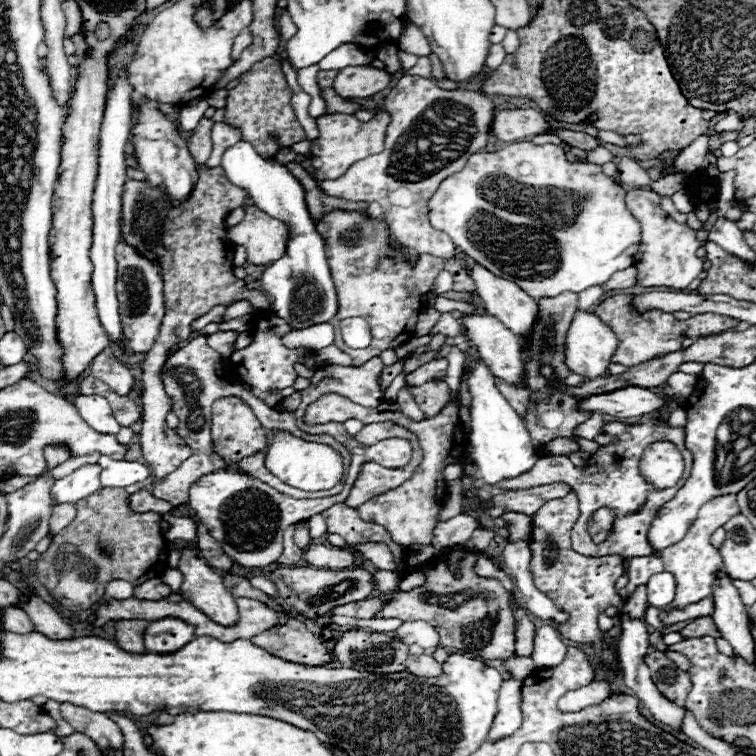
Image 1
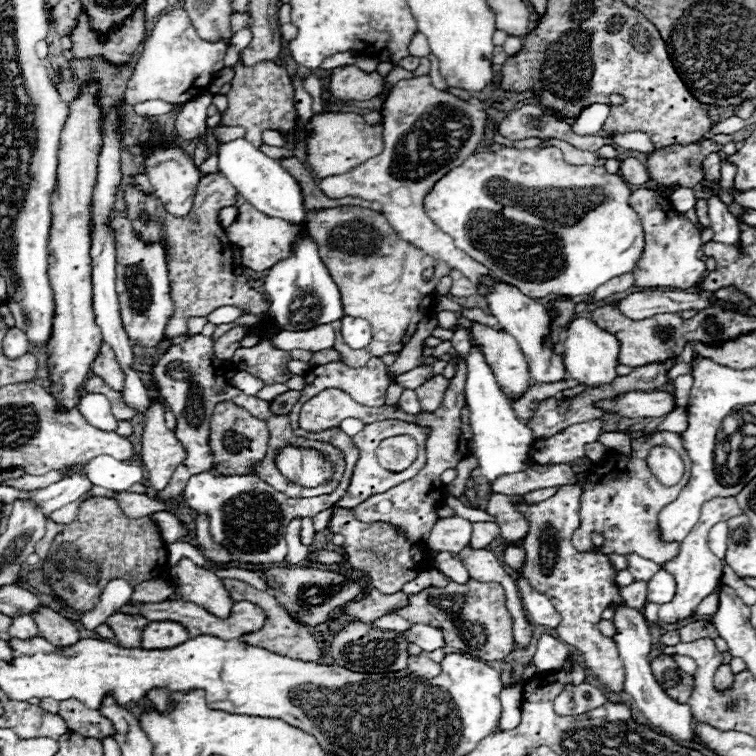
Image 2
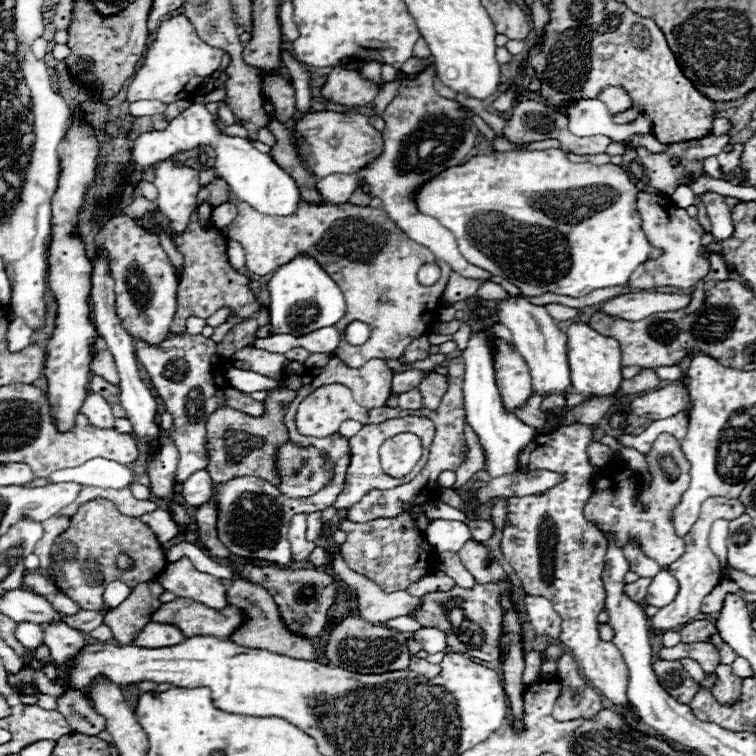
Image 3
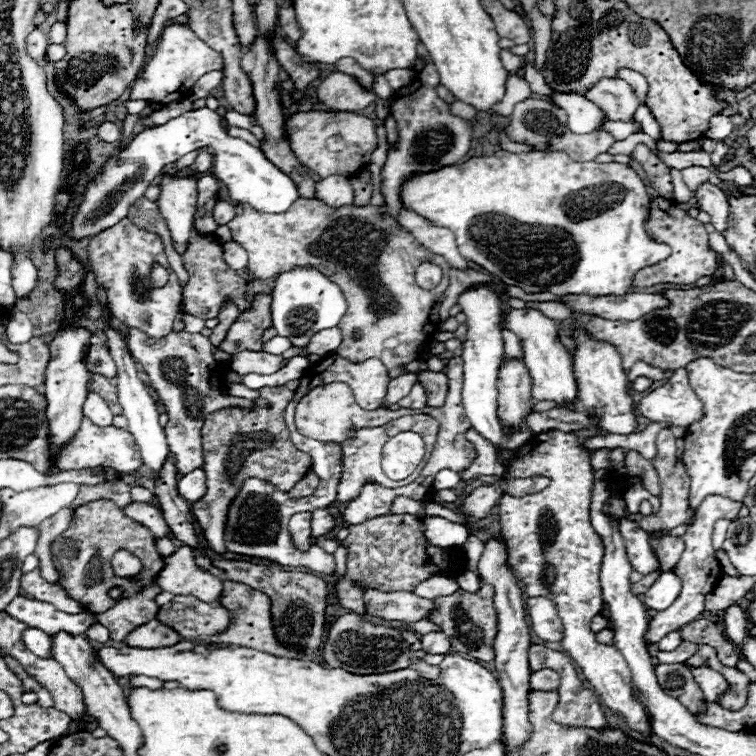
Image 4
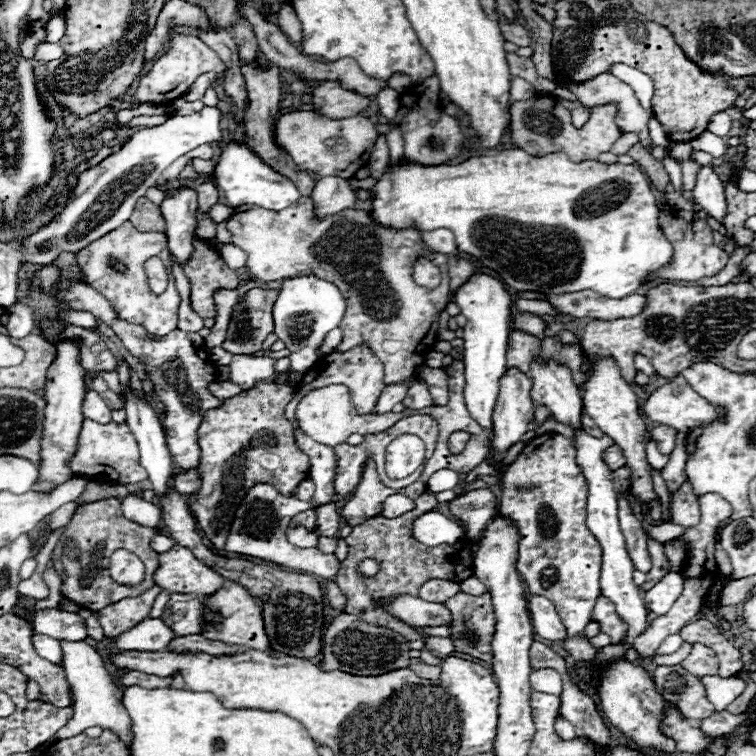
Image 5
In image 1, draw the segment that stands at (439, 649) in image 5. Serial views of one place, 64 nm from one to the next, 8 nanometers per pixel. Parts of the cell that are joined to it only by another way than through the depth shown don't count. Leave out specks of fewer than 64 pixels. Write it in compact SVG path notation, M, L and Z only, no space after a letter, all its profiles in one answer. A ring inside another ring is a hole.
M422 620L404 622L400 628L394 630L394 638L402 640L404 644L418 644L420 648L436 648L440 644L438 630Z

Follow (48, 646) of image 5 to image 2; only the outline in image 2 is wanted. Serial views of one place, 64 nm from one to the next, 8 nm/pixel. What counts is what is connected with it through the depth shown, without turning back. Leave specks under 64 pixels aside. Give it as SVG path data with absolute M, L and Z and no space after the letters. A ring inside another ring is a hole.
M14 616L10 624L10 636L18 636L22 640L38 636L38 628L30 616Z

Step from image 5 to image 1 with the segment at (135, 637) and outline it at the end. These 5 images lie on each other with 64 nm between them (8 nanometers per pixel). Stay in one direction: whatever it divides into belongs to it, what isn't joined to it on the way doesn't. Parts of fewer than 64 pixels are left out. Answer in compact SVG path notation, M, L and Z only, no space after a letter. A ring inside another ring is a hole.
M162 618L148 624L144 632L144 644L148 652L154 654L172 654L192 642L196 638L194 634L196 626L180 620L180 618Z

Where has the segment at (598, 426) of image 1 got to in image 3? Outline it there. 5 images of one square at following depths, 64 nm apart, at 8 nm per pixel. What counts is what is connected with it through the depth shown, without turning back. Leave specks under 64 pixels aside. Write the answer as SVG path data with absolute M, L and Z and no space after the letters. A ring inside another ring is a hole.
M592 424L560 426L558 430L554 430L550 434L534 436L534 440L524 448L524 452L520 454L520 462L518 462L520 472L544 468L544 470L552 470L552 472L562 472L566 476L566 482L550 488L544 496L508 498L508 522L510 522L510 526L506 526L506 530L502 532L502 554L512 564L514 572L522 580L522 586L528 594L544 596L554 604L554 610L564 620L560 624L560 638L558 640L564 646L568 646L568 650L576 658L578 666L582 668L582 674L610 702L628 706L628 698L626 698L628 668L626 668L618 648L614 648L612 642L600 640L600 636L598 636L598 614L604 610L604 604L606 604L606 588L602 582L602 572L604 572L604 556L606 556L608 540L596 526L586 522L586 518L582 514L584 504L592 492L594 468L590 466L588 454L586 454L586 446L592 442L592 436L594 436Z

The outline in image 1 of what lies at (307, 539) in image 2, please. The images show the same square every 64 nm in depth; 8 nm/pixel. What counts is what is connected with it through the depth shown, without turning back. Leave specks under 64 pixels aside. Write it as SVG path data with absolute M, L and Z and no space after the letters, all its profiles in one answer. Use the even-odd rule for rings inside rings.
M300 522L296 524L296 530L294 530L294 542L298 548L306 550L310 546L310 534L308 534L308 524L306 522Z

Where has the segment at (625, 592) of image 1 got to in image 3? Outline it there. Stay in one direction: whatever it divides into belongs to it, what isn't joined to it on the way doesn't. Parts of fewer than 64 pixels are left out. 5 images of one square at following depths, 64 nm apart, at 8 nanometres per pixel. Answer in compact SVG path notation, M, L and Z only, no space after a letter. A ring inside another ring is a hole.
M628 544L624 548L624 552L626 552L626 560L630 564L630 570L636 572L640 578L654 578L654 574L660 570L660 566L654 560L646 558L640 552L640 548L636 548L634 544Z

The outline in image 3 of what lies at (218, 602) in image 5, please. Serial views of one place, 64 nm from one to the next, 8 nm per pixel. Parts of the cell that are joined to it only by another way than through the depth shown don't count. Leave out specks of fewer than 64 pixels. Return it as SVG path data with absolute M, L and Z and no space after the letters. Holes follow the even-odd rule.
M224 580L224 588L226 588L228 604L234 604L234 606L246 610L248 616L250 616L250 620L244 626L240 626L230 636L230 640L234 640L240 646L270 650L274 654L284 654L284 656L290 656L290 658L300 658L300 660L316 660L318 658L316 648L308 638L290 632L290 628L282 620L282 616L278 612L278 606L274 604L270 592L266 592L262 586L256 586L256 584L244 582L244 580Z

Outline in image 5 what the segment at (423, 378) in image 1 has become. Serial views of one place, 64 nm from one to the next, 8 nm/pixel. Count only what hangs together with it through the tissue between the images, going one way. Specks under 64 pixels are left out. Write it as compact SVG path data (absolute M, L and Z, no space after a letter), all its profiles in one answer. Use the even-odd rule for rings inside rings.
M408 382L386 386L386 390L382 392L382 396L380 396L380 400L376 402L376 406L374 406L372 412L376 412L376 414L390 412L390 410L394 408L394 404L402 402L402 398L406 396L406 392L408 392Z

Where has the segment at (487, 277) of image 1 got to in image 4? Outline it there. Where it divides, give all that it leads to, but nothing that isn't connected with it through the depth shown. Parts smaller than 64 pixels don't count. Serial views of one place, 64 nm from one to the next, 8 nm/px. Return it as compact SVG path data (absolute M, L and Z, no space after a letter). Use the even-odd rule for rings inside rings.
M512 308L504 314L504 326L512 330L524 348L524 364L532 376L532 398L534 400L554 400L554 402L574 402L576 400L576 380L572 370L572 358L560 342L560 334L552 318L544 316L534 308Z

